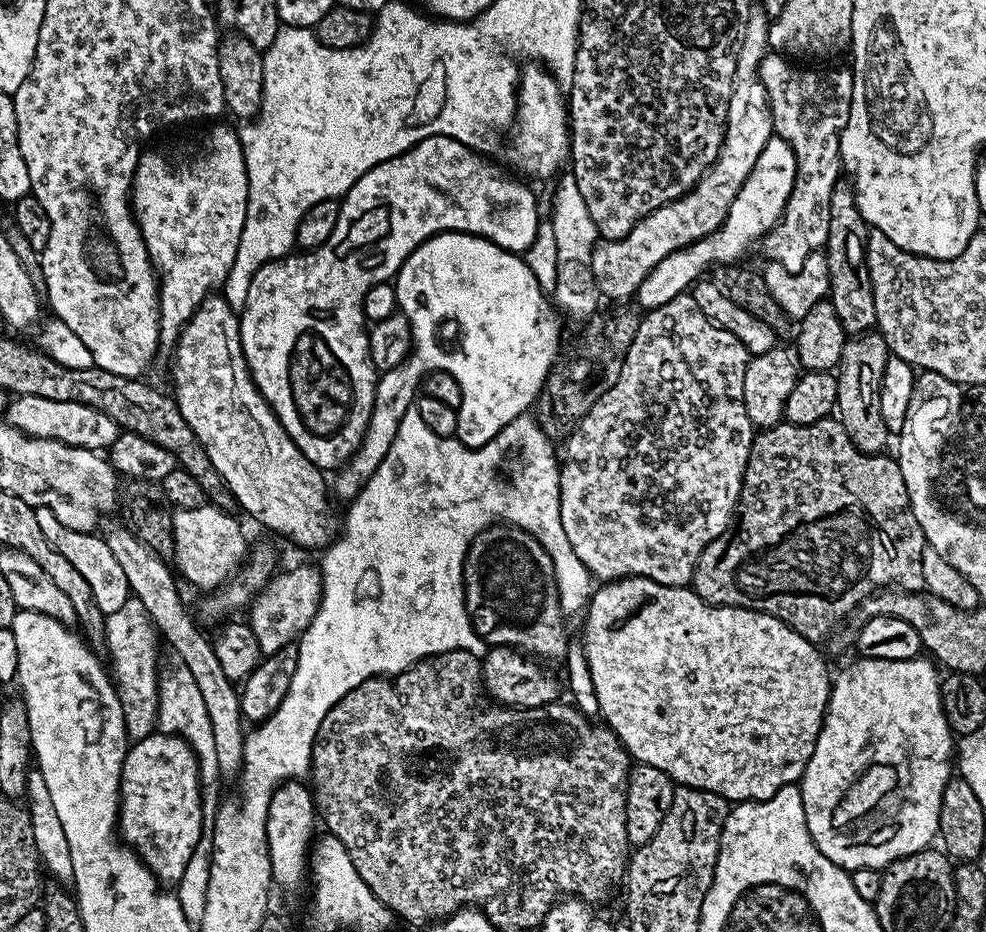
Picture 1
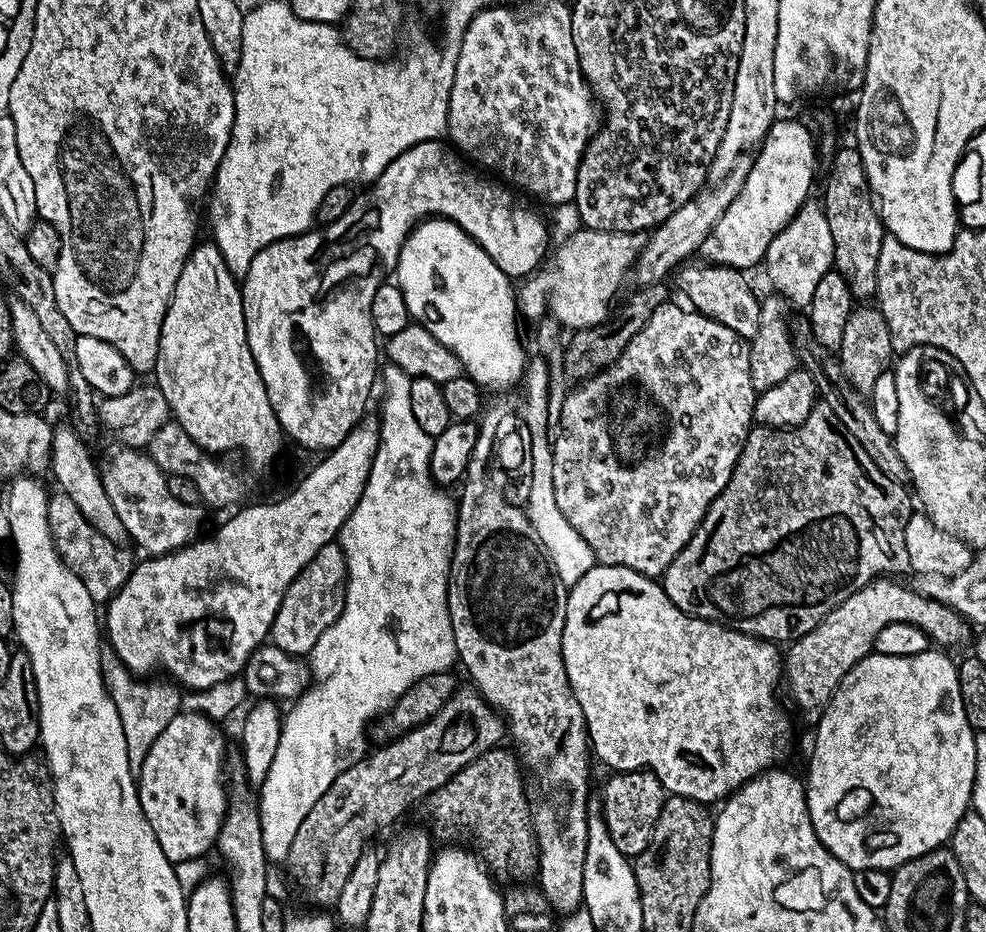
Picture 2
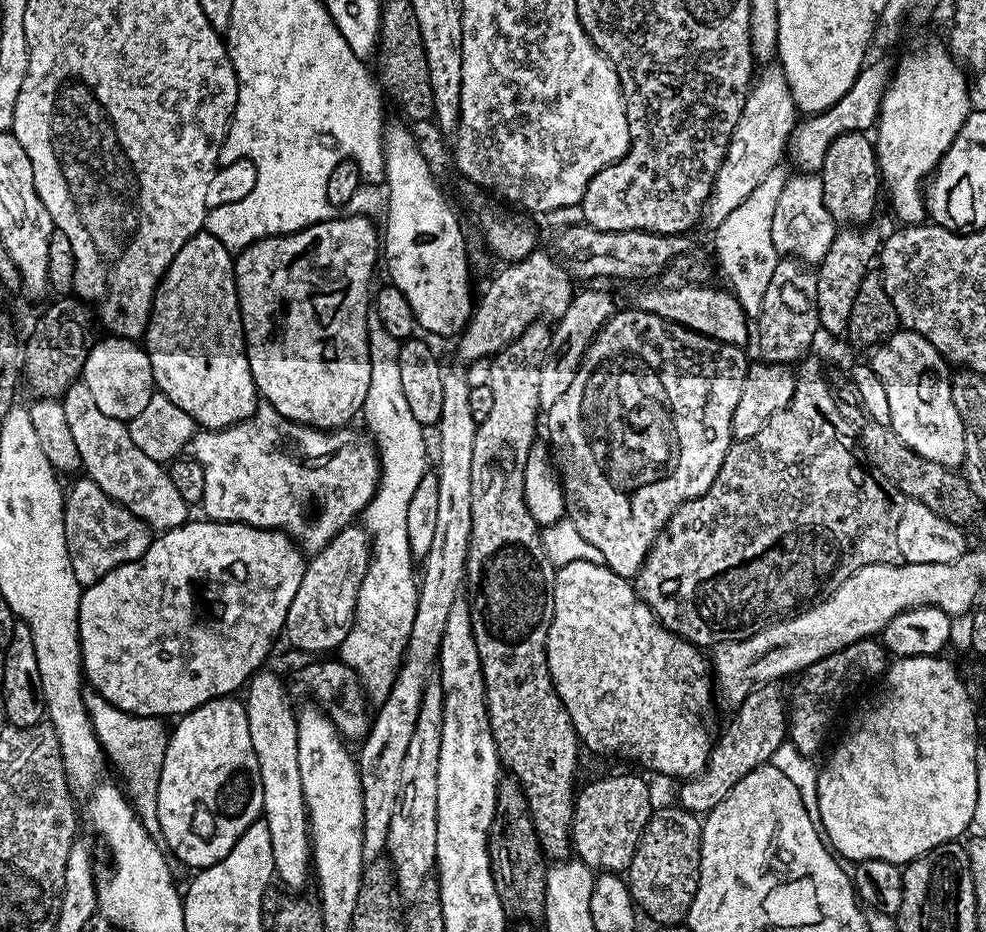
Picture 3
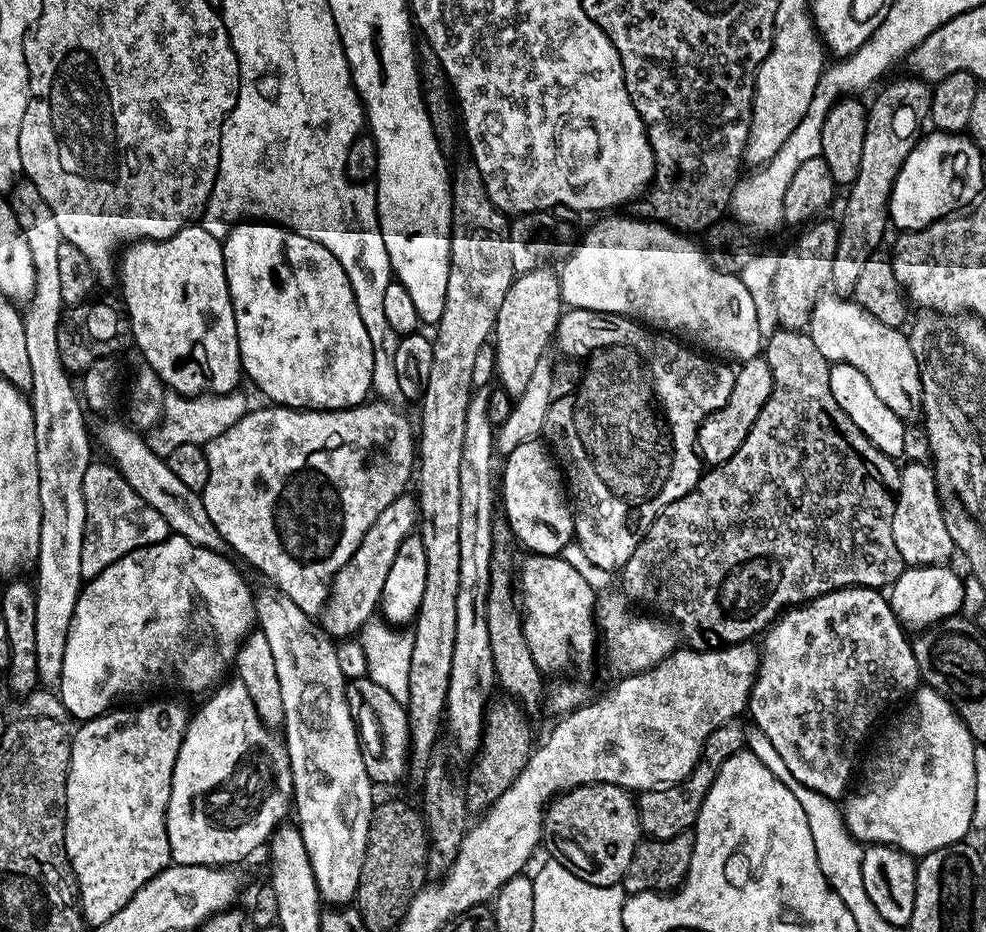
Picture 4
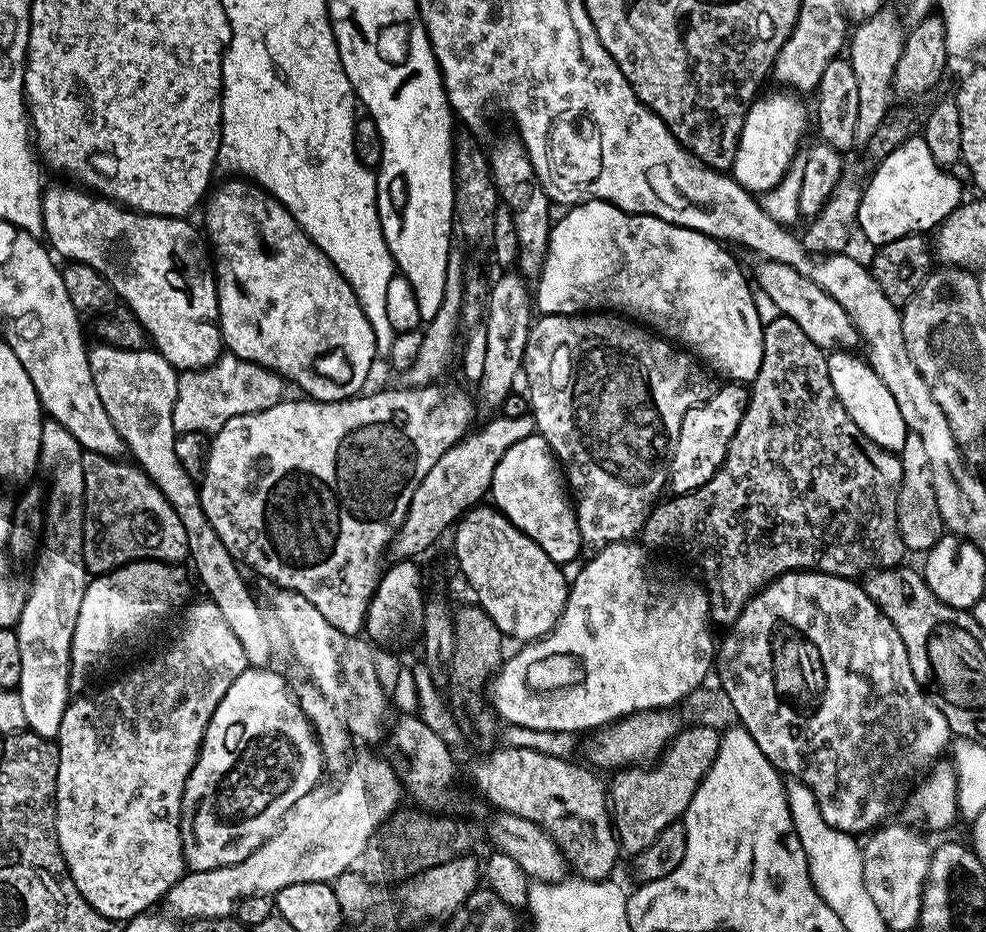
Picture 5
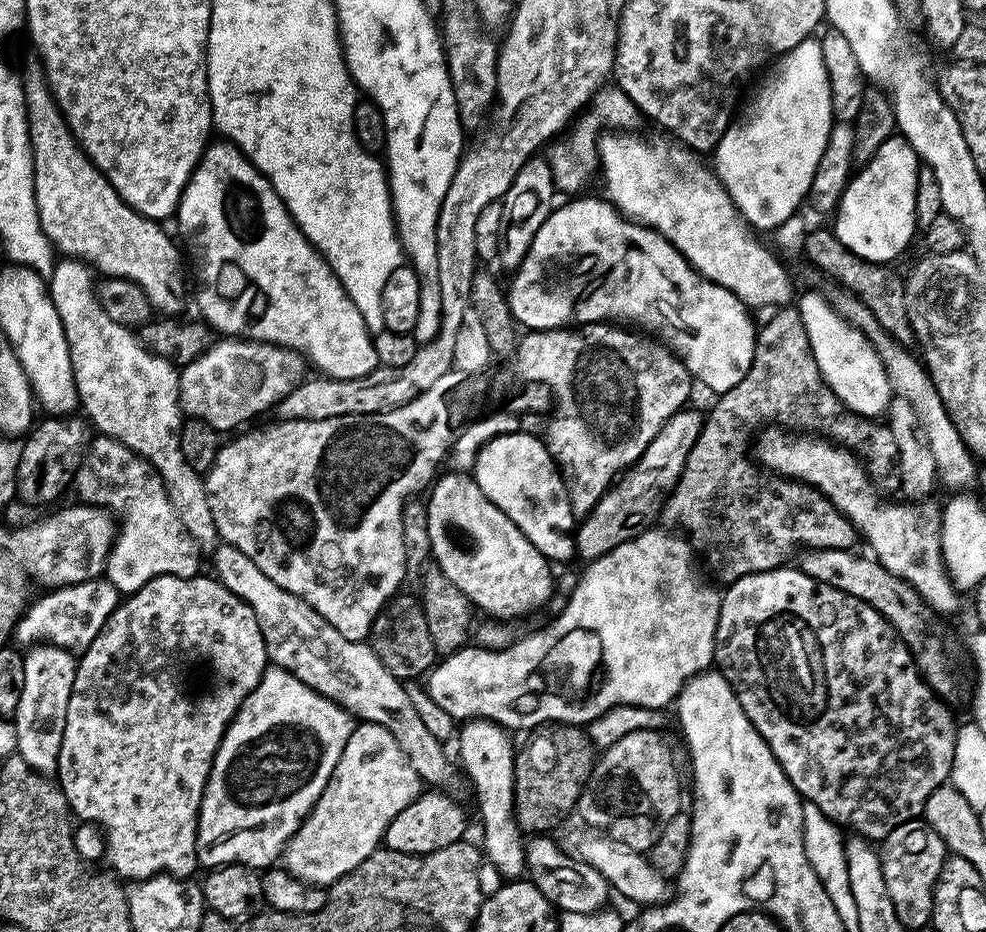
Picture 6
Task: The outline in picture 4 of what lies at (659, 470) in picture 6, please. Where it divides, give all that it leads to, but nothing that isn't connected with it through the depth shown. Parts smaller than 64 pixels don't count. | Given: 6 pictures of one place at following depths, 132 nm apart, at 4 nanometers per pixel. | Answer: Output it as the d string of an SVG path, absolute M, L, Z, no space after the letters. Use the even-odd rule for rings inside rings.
M763 355L743 361L735 369L735 373L734 390L730 390L730 398L726 398L726 406L708 415L700 423L700 429L696 435L696 446L701 461L708 466L725 464L738 450L738 446L746 442L746 434L750 434L750 426L754 426L758 414L762 414L762 406L766 406L770 398L770 390L774 386L770 366Z

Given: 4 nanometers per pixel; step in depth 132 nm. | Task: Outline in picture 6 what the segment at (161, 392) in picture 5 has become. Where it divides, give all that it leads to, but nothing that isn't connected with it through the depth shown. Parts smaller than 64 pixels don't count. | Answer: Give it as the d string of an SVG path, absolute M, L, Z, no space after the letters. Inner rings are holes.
M75 258L61 259L50 273L50 295L66 330L83 415L97 433L122 442L155 466L182 526L186 526L196 547L204 554L215 553L218 537L204 476L190 470L186 458L182 458L177 369L168 360L149 352L133 329L122 327L102 310L96 297L97 281L92 276L93 269Z

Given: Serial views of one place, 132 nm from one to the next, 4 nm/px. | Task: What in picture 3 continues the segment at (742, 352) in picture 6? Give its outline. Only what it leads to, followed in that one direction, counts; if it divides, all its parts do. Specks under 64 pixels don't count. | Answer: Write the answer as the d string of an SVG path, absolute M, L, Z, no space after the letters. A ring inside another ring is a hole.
M657 286L657 288L648 288L641 294L638 308L641 312L658 314L662 318L674 321L675 324L681 324L715 340L721 340L727 344L747 345L747 340L750 340L749 317L744 315L742 306L731 291L723 287L722 289L712 287L666 289L663 286Z

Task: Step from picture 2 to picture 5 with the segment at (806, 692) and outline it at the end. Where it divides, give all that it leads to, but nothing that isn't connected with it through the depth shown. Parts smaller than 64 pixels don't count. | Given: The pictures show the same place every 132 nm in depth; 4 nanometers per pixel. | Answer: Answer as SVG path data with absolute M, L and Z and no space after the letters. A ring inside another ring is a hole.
M708 722L696 724L685 732L684 729L677 731L651 766L625 766L613 775L616 777L612 784L610 780L607 785L608 798L616 835L625 853L646 850L646 846L683 817L714 758L718 758L721 735L721 729Z

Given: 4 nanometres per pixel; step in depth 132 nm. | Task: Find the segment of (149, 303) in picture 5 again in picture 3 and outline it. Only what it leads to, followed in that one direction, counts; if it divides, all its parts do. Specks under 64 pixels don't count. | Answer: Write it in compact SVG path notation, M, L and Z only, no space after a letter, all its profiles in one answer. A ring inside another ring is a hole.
M206 230L194 234L194 238L190 238L190 242L186 242L186 246L182 246L182 250L178 250L178 254L174 254L174 262L170 262L170 266L164 272L164 277L160 279L160 285L156 288L156 298L152 301L152 319L148 322L148 330L144 333L142 340L148 349L152 379L159 395L170 398L170 402L174 402L174 406L186 410L186 414L190 414L190 418L196 421L201 429L228 428L231 424L242 422L256 413L258 393L254 378L250 374L250 362L248 361L248 353L244 342L244 327L240 321L240 303L236 293L234 256L226 246L222 246L222 242L218 242L218 238L214 238Z

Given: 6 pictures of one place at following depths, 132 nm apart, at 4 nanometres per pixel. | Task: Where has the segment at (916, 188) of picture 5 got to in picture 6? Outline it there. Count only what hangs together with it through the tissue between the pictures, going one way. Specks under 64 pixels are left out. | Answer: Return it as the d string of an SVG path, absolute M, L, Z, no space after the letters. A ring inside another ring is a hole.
M899 134L892 135L863 165L864 168L855 173L844 187L840 205L836 208L834 233L841 244L851 250L858 258L869 260L870 263L885 264L892 262L895 256L900 256L908 248L912 235L918 232L916 227L916 187L918 174L922 167L916 151L910 147L907 140Z

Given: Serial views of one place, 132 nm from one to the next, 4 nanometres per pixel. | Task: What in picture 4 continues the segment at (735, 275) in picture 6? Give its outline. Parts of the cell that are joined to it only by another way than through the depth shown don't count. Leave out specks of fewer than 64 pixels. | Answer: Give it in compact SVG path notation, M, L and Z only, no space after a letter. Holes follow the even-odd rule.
M835 294L821 296L814 306L806 331L812 337L814 346L818 346L818 350L822 350L832 364L849 364L862 370L870 386L874 386L874 394L878 394L878 398L882 398L890 410L900 412L907 406L908 400L921 399L918 358L907 335L901 329L882 326L882 322L866 314L855 299Z

